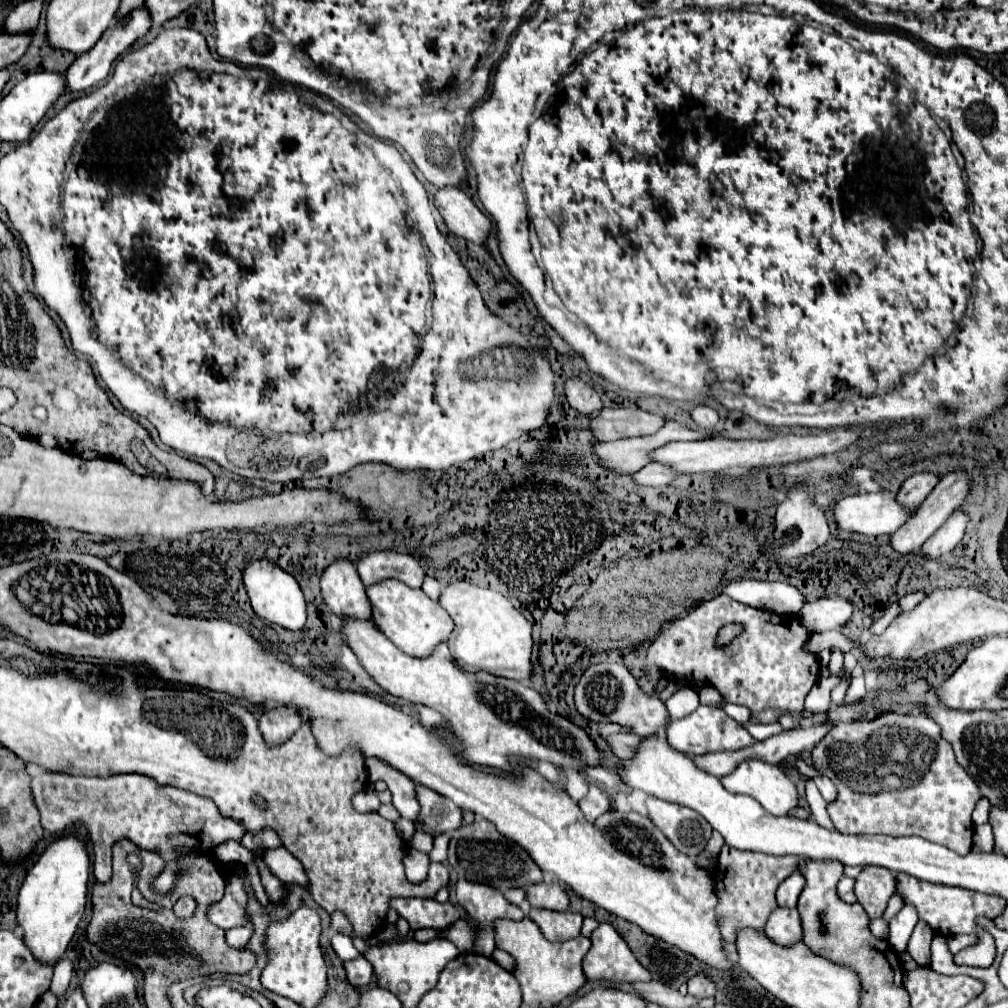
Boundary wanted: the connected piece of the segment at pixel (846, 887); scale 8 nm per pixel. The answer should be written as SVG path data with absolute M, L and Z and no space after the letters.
M842 878L838 882L838 896L846 902L846 904L856 904L856 896L854 896L854 878Z

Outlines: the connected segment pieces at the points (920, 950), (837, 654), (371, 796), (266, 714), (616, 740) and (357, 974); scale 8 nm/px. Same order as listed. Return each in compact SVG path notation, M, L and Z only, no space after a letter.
M918 922L916 924L916 928L914 928L914 932L912 932L912 938L910 938L910 942L908 942L908 954L916 960L916 964L920 966L920 968L930 968L930 956L926 956L928 954L928 940L930 938L930 942L932 942L932 938L934 938L934 930L926 924L926 922Z
M832 648L832 660L830 660L830 664L826 666L828 668L828 672L832 674L832 676L838 676L840 674L840 668L842 668L842 652L838 650L838 648Z
M360 790L358 794L352 796L352 806L358 812L376 812L380 808L380 800L376 798L374 792L370 790Z
M282 704L282 706L264 710L260 714L258 722L260 722L260 730L262 730L266 742L270 746L276 746L276 744L282 744L284 740L288 740L300 728L304 718L296 706Z
M614 734L614 736L608 736L608 744L612 746L612 752L616 756L620 756L622 760L628 760L634 756L638 744L642 742L642 736L638 734Z
M362 956L344 962L344 970L346 970L346 978L352 986L366 986L366 984L372 984L372 980L374 980L372 966Z

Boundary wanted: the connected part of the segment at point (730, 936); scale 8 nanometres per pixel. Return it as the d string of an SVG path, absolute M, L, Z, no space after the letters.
M724 844L718 856L718 868L714 872L718 906L716 914L720 916L720 934L724 942L736 940L736 928L764 928L768 914L778 906L776 888L800 866L796 856L766 856L760 852L746 852Z

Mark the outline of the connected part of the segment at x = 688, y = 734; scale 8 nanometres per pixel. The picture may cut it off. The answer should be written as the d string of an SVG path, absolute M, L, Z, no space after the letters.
M698 706L692 714L688 714L682 720L670 720L666 734L668 734L668 744L680 752L686 752L688 756L706 754L706 752L722 752L722 750L740 750L740 748L748 748L756 744L756 738L744 726L728 718L724 710L710 708L710 706Z

